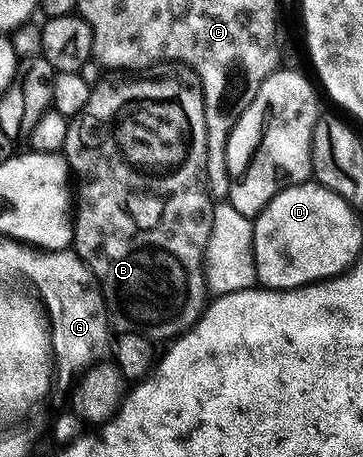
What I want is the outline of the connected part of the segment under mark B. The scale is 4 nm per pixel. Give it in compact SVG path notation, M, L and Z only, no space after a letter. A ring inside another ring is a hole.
M171 69L168 75L159 75L156 79L142 79L144 76L139 73L132 74L130 77L107 77L111 79L103 79L98 84L97 82L92 86L89 93L89 101L85 101L85 109L81 109L78 117L72 118L69 122L69 133L65 133L65 145L61 152L67 165L70 174L79 182L79 191L77 187L77 194L73 199L73 226L75 228L75 237L73 240L73 250L76 255L81 257L81 261L93 273L96 284L100 293L103 294L103 304L107 307L107 321L108 324L118 334L137 333L144 335L146 339L152 341L160 341L159 339L167 339L166 341L174 341L189 330L190 327L195 326L195 322L203 316L203 309L209 302L209 288L207 285L207 269L205 260L207 257L207 246L209 245L209 237L211 236L211 213L213 210L213 200L210 193L207 191L207 142L205 141L205 105L203 104L203 87L199 84L199 78L196 77L194 71L186 69Z

